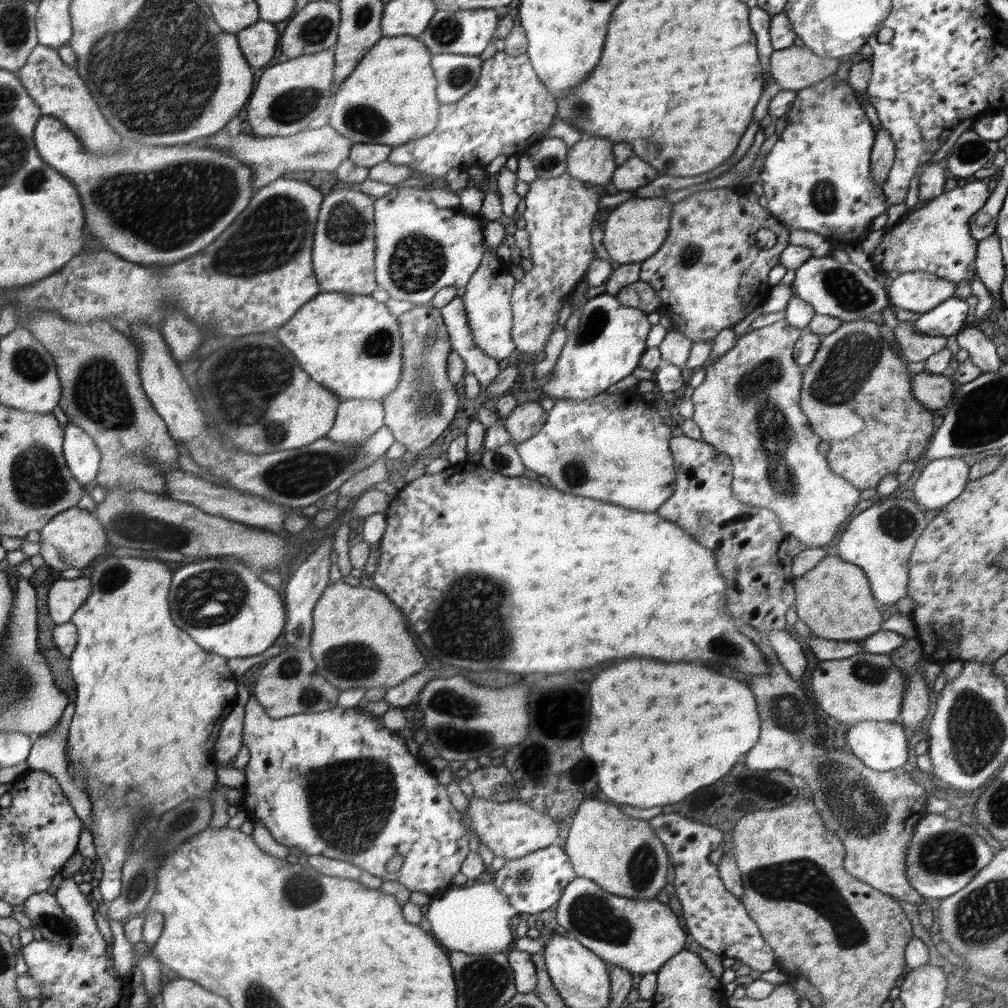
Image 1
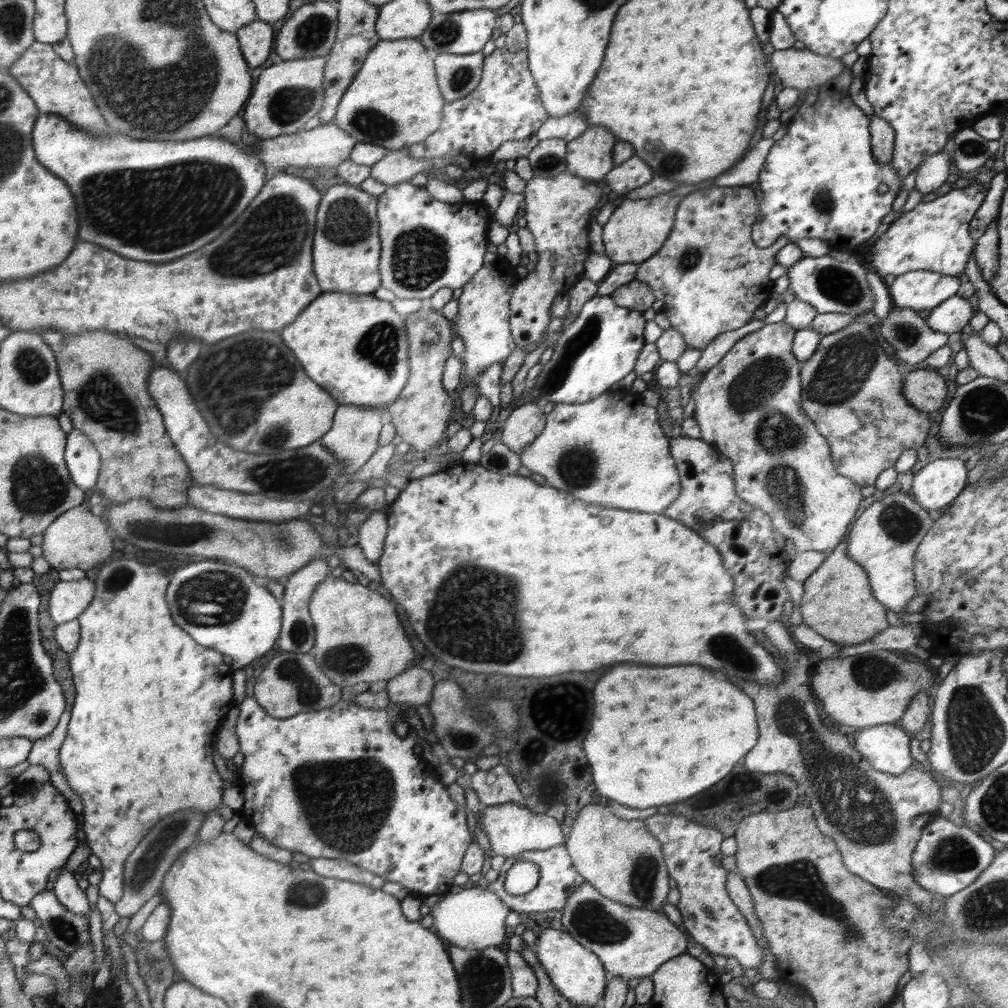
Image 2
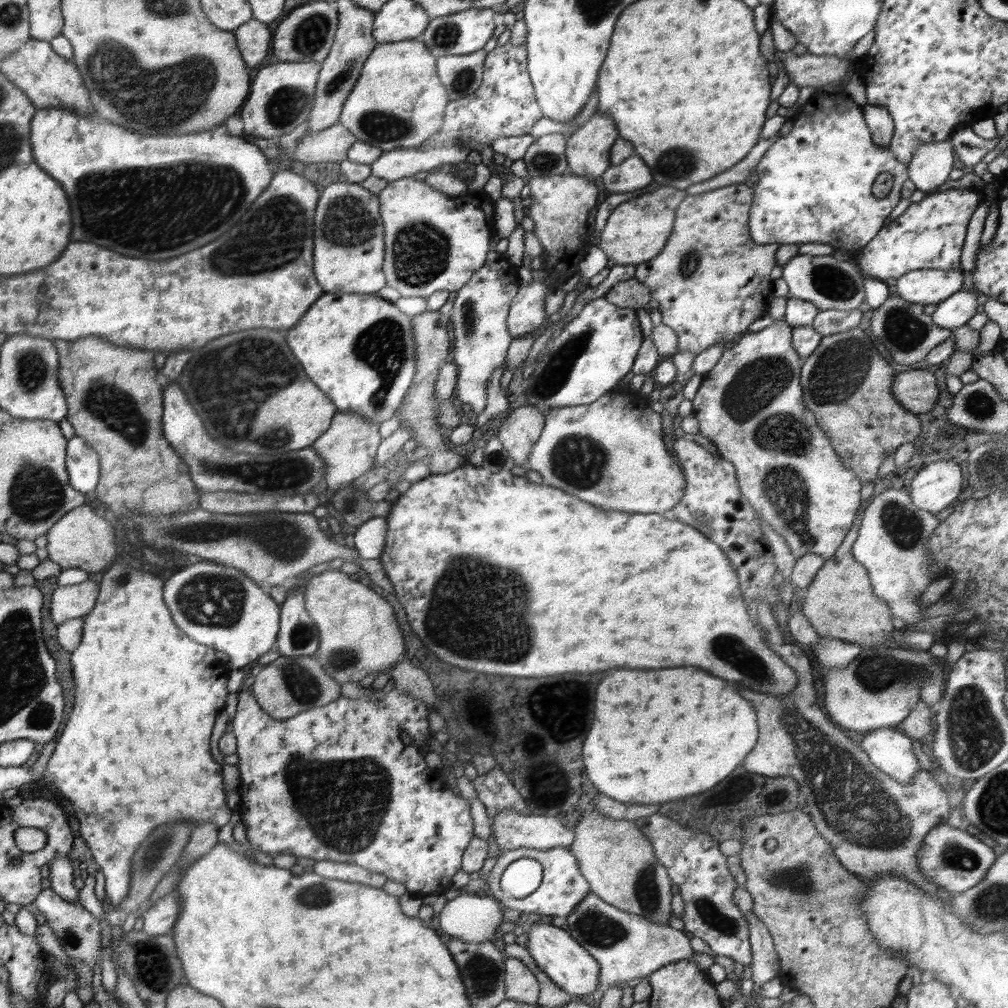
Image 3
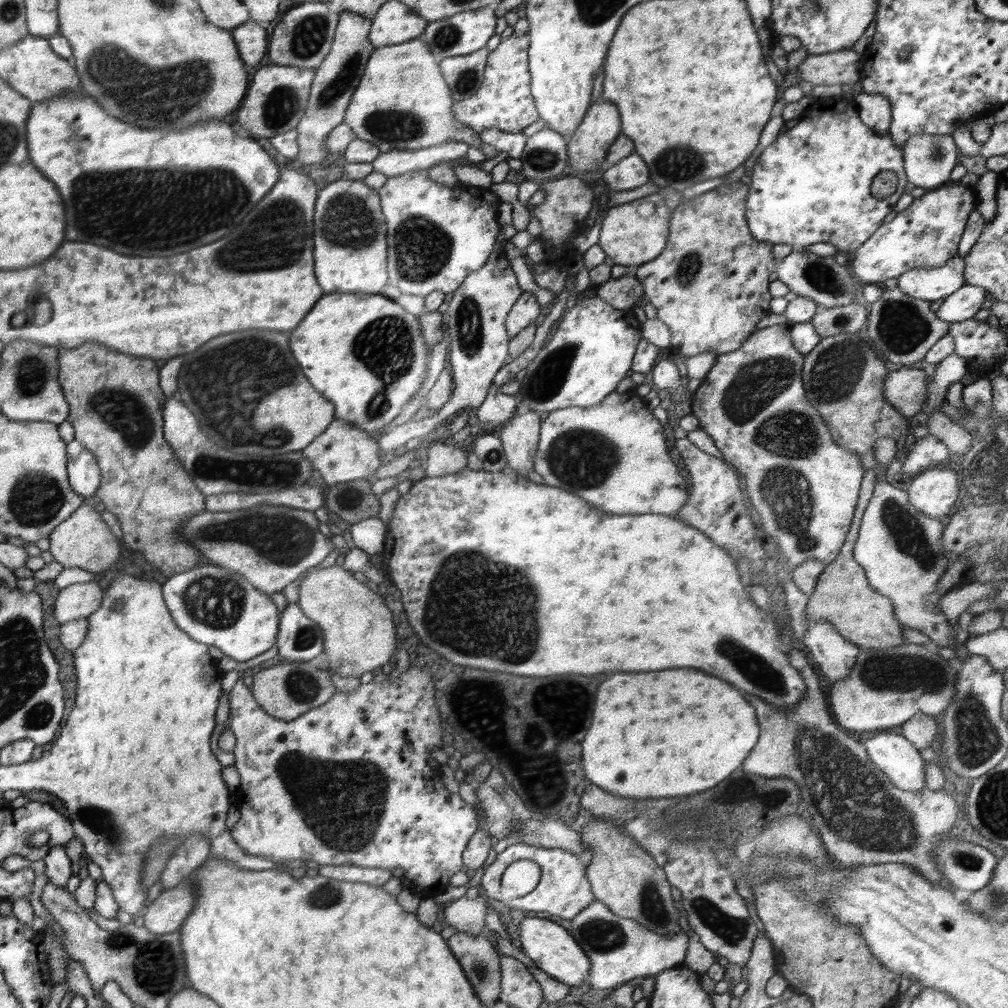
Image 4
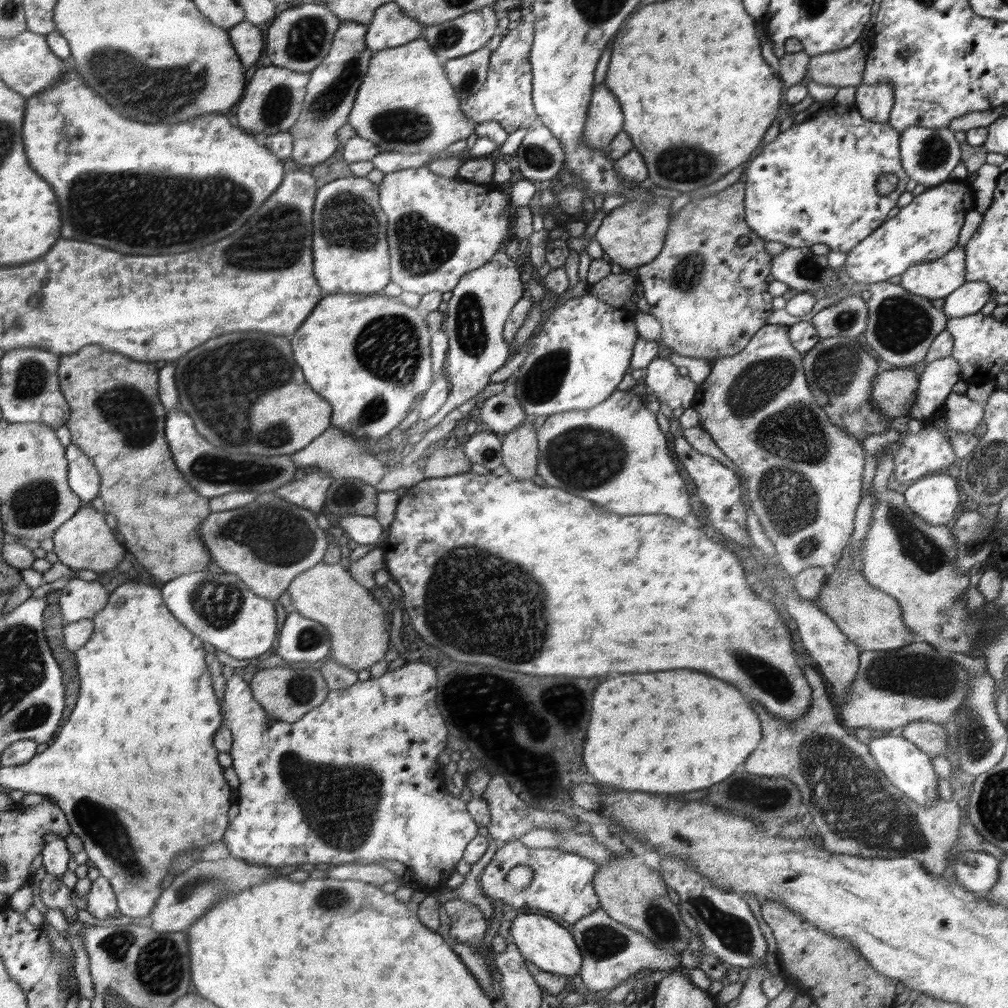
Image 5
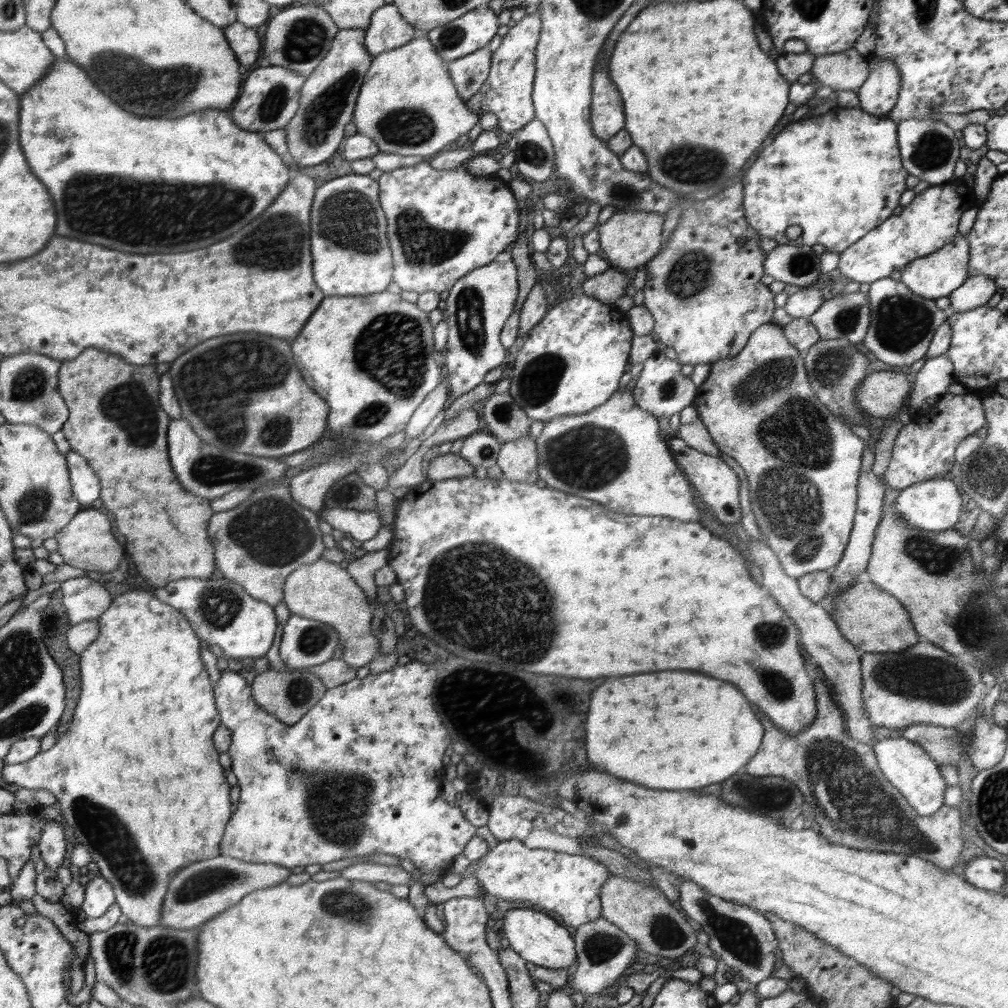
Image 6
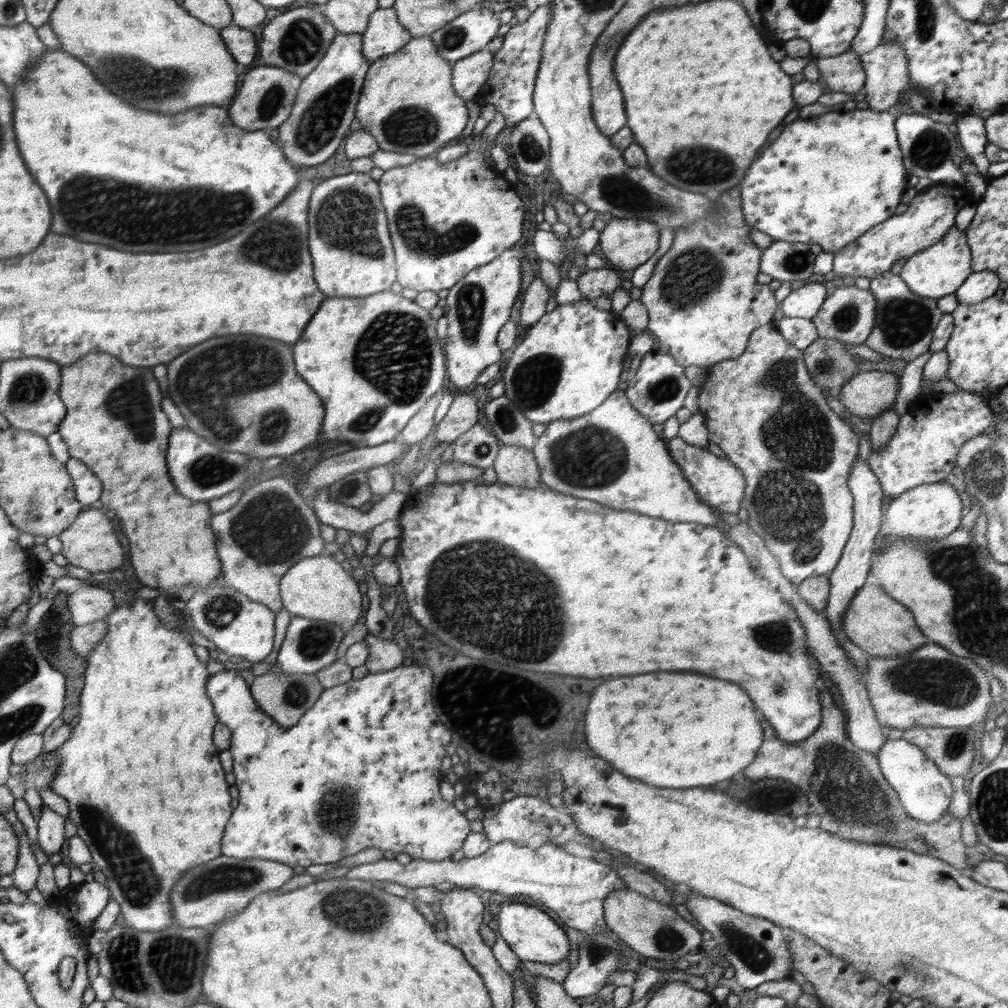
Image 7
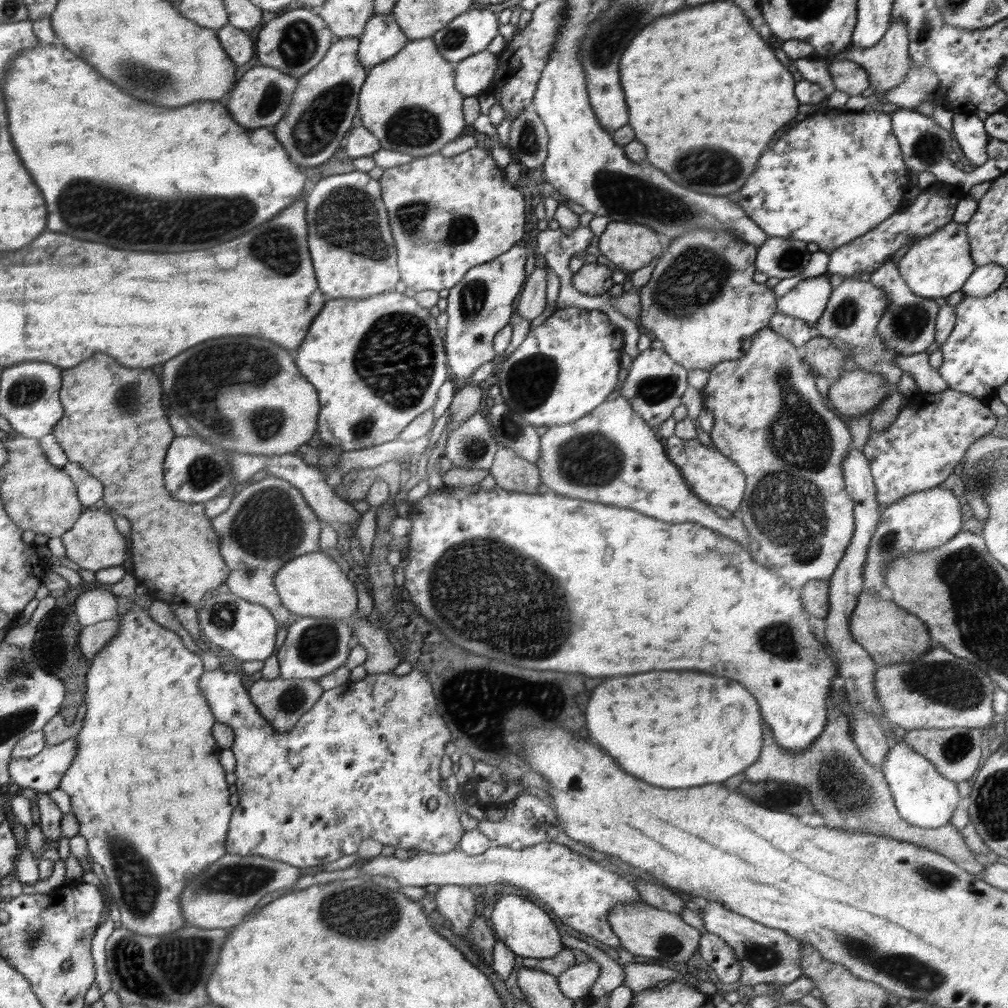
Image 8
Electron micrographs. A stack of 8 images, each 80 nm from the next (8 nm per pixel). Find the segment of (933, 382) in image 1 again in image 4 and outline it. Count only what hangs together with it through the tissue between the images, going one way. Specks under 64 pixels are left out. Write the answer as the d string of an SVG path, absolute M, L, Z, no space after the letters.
M897 367L882 383L883 397L902 416L914 416L920 414L927 399L926 383L928 378L922 369Z

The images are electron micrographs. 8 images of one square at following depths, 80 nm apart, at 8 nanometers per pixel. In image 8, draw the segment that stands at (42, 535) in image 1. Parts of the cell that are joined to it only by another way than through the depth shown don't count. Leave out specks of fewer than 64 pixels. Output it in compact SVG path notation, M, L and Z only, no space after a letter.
M88 508L86 514L82 514L82 518L77 519L78 526L73 526L73 529L61 536L65 548L65 557L81 568L95 573L102 568L120 566L126 560L126 540L114 528L114 518L106 512L109 510Z

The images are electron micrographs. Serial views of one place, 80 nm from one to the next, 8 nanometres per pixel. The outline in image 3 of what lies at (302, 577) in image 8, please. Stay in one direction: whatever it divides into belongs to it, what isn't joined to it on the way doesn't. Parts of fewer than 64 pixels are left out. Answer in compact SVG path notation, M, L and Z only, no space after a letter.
M339 569L328 570L308 580L305 609L320 628L320 648L315 656L338 683L358 682L364 676L384 674L406 657L404 637L394 618L392 606L365 583L350 579Z

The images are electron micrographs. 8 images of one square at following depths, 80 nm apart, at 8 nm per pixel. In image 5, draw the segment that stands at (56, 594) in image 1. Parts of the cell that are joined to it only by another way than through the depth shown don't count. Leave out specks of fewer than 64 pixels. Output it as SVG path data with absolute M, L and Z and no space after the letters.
M71 579L63 587L59 598L60 614L67 623L91 619L108 604L109 593L96 581Z

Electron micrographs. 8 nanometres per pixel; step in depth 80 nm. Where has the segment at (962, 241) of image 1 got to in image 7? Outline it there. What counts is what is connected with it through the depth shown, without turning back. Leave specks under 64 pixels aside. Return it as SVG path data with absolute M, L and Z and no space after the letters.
M946 183L944 186L932 185L918 192L908 205L906 212L887 218L834 254L832 272L855 279L866 277L872 280L890 271L892 265L900 259L914 257L914 254L920 253L924 248L930 248L942 241L946 233L955 226L958 212L968 204L973 206L977 203L978 200L972 197L963 183L954 183L954 185L952 183L952 186L946 186Z

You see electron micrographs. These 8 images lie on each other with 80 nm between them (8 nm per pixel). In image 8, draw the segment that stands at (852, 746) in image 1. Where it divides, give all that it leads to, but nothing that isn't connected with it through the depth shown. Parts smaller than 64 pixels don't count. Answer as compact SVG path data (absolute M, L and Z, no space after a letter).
M902 740L891 746L881 771L894 798L898 814L911 825L927 829L945 825L962 800L957 784L936 771L932 762L916 754L914 750L909 750Z

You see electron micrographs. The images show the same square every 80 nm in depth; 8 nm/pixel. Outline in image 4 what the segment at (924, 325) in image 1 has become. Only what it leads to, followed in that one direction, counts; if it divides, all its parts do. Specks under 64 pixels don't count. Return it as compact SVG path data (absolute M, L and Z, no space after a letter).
M962 286L942 300L942 305L936 311L936 317L948 323L973 318L981 310L986 292L988 291L980 286Z

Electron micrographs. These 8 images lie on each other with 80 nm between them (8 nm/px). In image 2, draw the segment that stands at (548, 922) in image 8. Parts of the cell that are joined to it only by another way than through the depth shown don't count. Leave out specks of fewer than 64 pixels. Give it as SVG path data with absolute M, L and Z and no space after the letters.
M542 927L538 931L536 954L543 969L548 973L552 984L556 990L568 998L571 1005L580 1007L597 1007L601 1004L603 994L605 993L606 972L602 962L592 949L582 946L576 942L572 936L552 929Z

